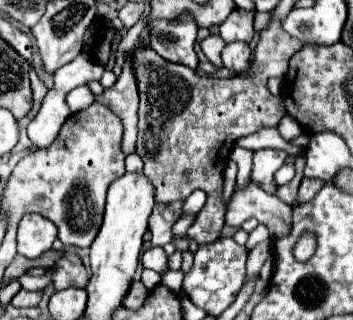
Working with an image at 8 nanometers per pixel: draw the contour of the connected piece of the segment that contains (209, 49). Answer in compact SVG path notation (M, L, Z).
M211 36L209 38L209 44L207 42L203 42L201 44L201 50L203 50L203 54L209 58L209 62L213 64L213 66L217 66L217 68L223 68L223 62L221 62L221 50L223 50L223 46L225 46L225 42L219 38L219 36Z

